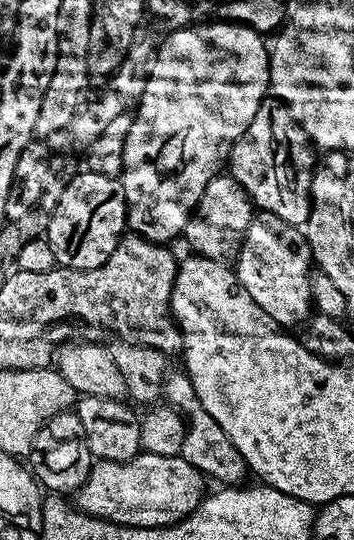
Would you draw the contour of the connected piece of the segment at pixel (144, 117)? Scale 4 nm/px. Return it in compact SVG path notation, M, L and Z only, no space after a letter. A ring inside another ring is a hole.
M203 22L197 29L179 27L167 34L170 36L163 41L158 60L149 68L146 87L124 141L120 178L126 198L126 222L133 234L143 235L153 243L169 244L169 239L185 232L194 206L208 189L208 181L227 166L234 142L252 125L256 109L270 91L270 53L268 43L262 40L265 38L244 23L217 22Z

